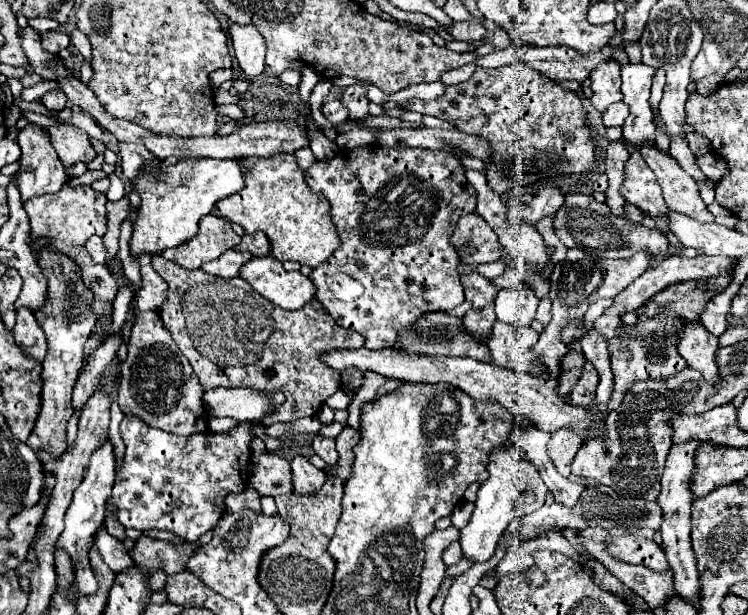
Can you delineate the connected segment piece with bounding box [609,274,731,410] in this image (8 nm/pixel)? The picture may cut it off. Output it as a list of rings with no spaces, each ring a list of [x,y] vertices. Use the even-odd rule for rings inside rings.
[[[729,274],[709,278],[709,280],[693,280],[685,284],[673,284],[671,288],[665,288],[663,292],[649,298],[641,308],[637,308],[639,320],[637,320],[637,332],[633,332],[629,338],[611,338],[609,340],[609,356],[611,356],[611,370],[615,376],[615,390],[609,402],[609,410],[619,408],[625,392],[635,380],[659,380],[659,378],[671,378],[683,368],[687,368],[685,360],[677,352],[677,338],[673,334],[675,324],[679,322],[699,322],[699,314],[703,312],[705,304],[711,298],[711,288],[727,288],[731,282]],[[647,338],[647,346],[643,348],[643,340]]]

